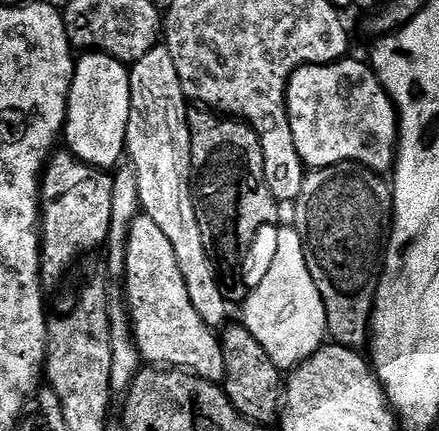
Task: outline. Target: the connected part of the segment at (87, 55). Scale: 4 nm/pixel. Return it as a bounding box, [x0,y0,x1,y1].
[63,51,132,170]

